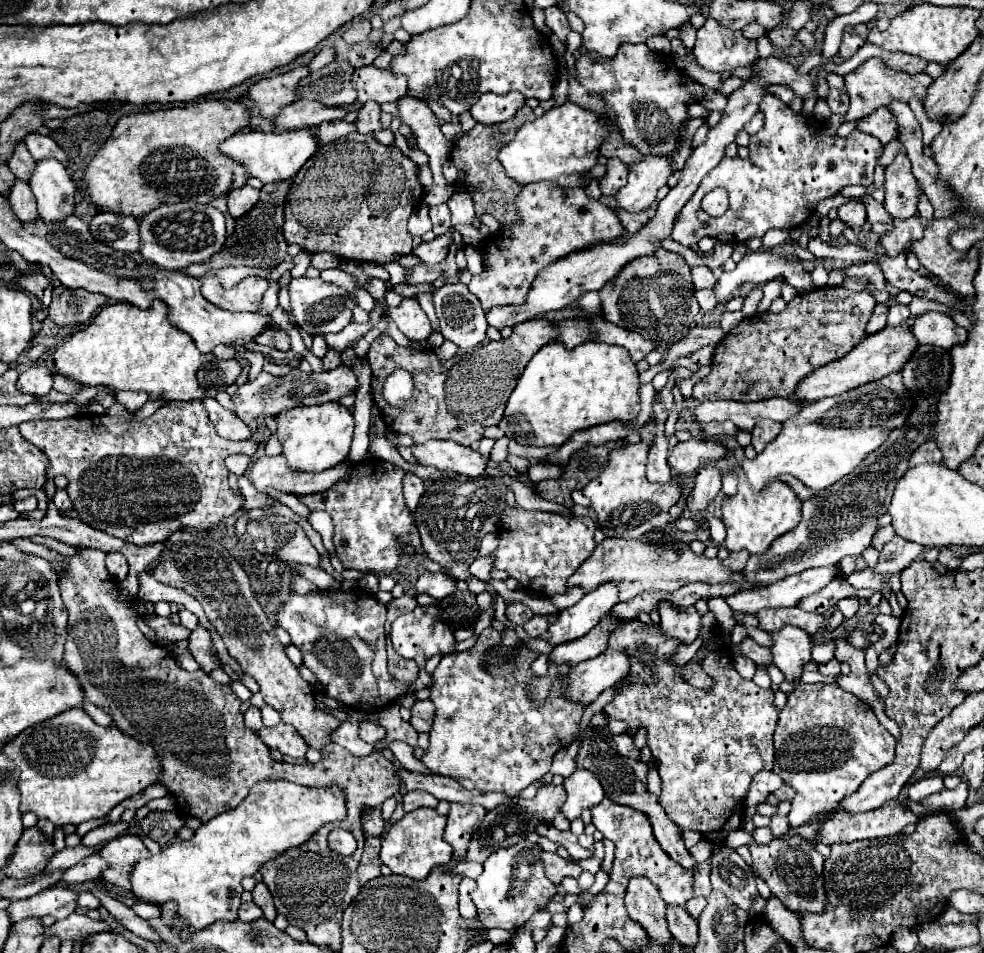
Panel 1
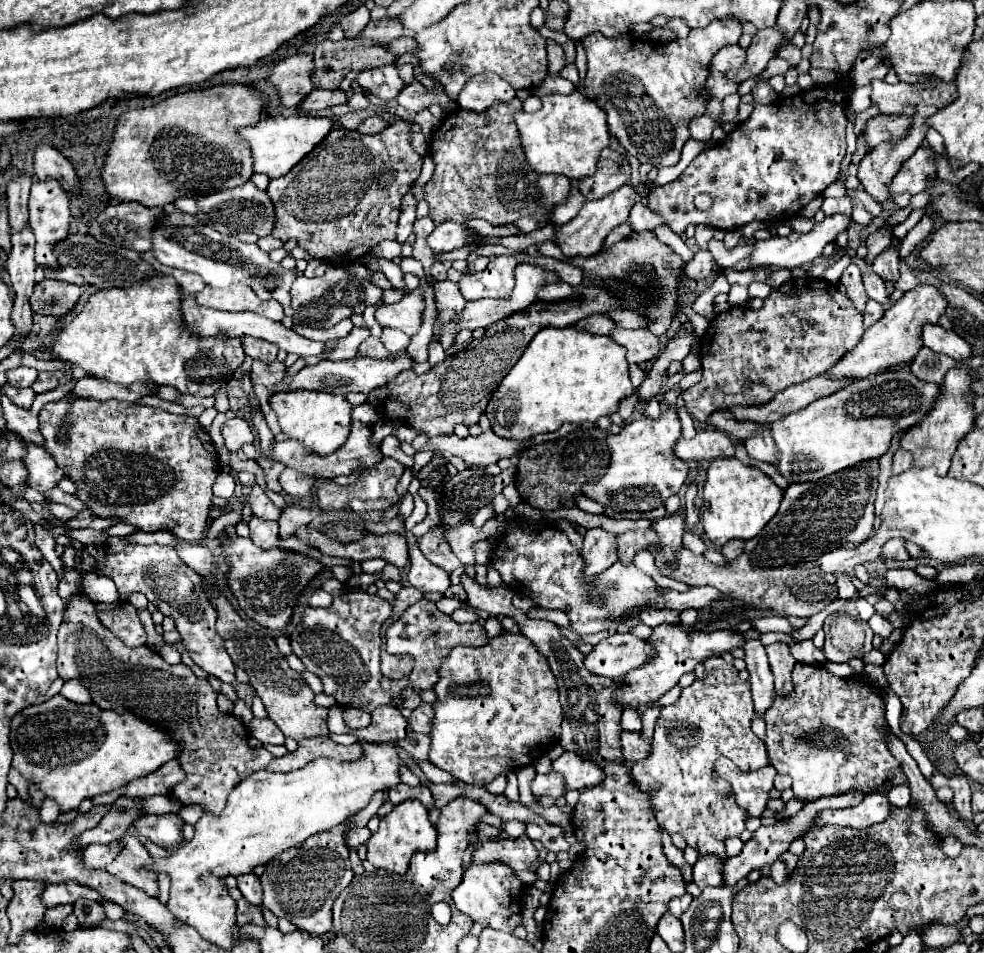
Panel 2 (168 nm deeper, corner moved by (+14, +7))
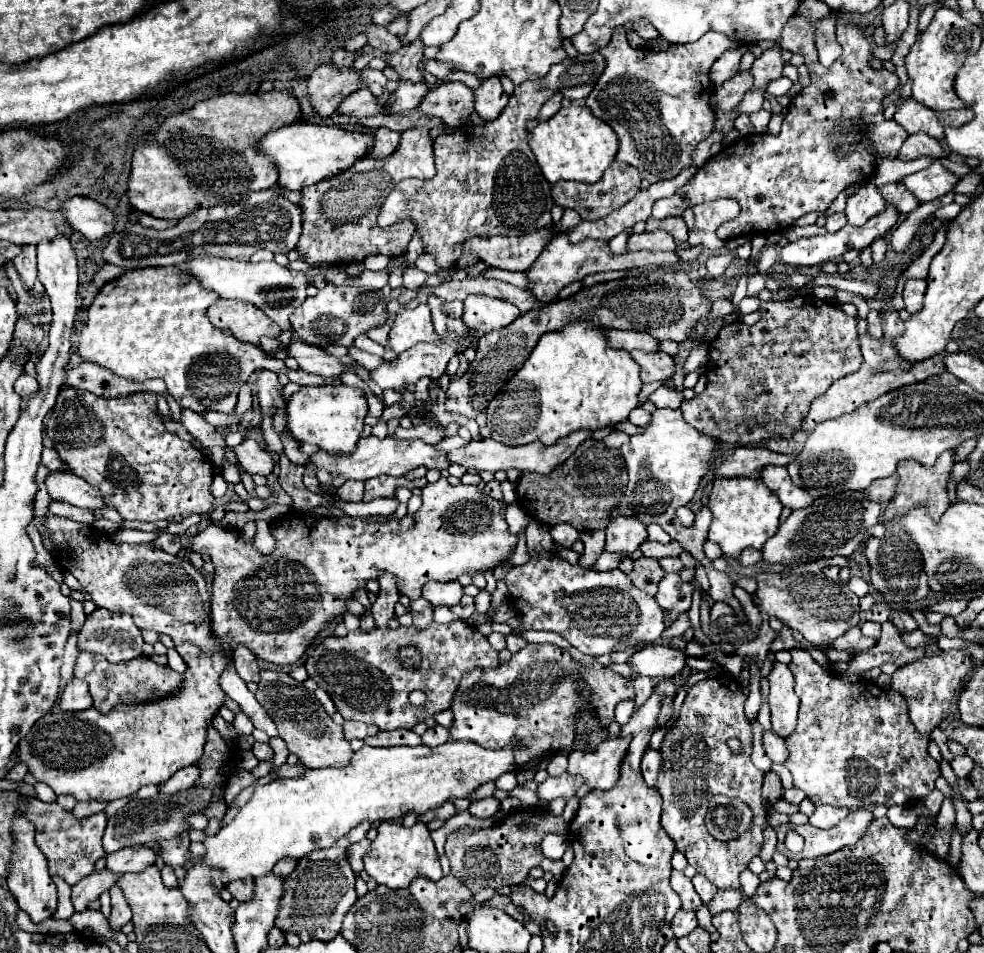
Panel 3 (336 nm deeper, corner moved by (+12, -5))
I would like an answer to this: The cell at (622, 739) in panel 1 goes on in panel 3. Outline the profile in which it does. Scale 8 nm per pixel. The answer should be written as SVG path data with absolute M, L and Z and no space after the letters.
M646 749L644 757L642 757L642 775L644 775L644 781L648 787L654 787L656 783L656 775L658 775L658 769L660 769L660 763L662 763L662 757L656 749Z

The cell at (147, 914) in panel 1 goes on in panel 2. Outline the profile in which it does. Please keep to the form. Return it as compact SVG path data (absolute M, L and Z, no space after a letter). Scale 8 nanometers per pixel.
M62 881L62 883L52 883L44 889L42 893L42 901L48 905L48 907L54 907L54 905L60 905L60 903L74 903L76 899L94 899L94 901L100 901L100 895L98 891L86 886L80 885L78 881Z

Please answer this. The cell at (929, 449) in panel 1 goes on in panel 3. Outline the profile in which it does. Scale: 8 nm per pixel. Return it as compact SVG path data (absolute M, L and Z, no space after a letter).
M890 475L890 477L884 477L884 479L876 479L872 481L872 485L866 489L868 497L872 497L874 501L880 501L880 503L888 503L892 501L894 493L896 493L896 485L898 485L898 475Z

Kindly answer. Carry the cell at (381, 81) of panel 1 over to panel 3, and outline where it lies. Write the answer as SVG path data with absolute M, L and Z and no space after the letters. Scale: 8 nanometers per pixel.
M400 81L398 89L394 91L394 103L390 107L390 113L404 113L408 109L414 109L420 103L420 97L428 91L426 81L420 83L410 83L410 81Z

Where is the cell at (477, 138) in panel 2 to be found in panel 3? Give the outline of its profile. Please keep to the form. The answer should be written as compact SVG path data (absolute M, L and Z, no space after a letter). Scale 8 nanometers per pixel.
M600 53L578 55L552 65L540 81L524 81L514 89L506 109L494 121L484 125L456 127L448 135L438 135L434 141L436 175L428 181L414 183L404 179L398 189L386 197L378 225L388 227L400 219L410 219L418 227L424 249L436 257L438 267L450 269L458 257L454 247L468 237L492 235L526 235L552 225L550 183L540 173L532 149L528 147L526 121L534 119L548 97L562 89L566 99L588 97L596 79L604 71Z

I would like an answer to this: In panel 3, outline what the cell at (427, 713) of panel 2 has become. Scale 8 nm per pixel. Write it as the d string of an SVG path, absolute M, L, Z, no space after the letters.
M434 725L434 727L426 729L426 733L422 735L422 743L428 747L438 747L446 741L448 741L448 729L442 725Z

